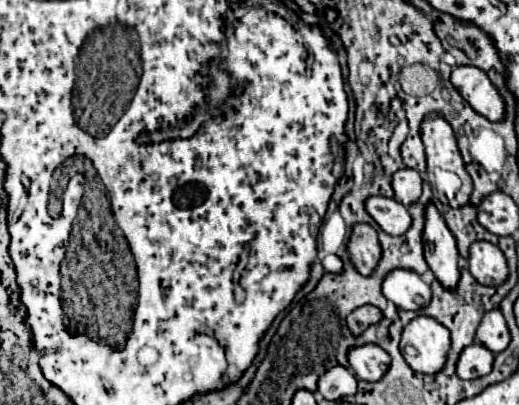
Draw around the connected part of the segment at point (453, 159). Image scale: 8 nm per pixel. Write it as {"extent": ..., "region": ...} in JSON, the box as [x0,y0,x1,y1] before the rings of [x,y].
{"extent":[420,118,472,206],"region":[[[426,118],[420,126],[420,132],[422,132],[422,142],[426,146],[430,180],[432,180],[434,168],[456,172],[462,178],[458,206],[468,204],[470,194],[472,194],[472,178],[468,176],[468,172],[464,168],[464,160],[460,156],[456,136],[454,136],[450,124],[444,118]]]}

